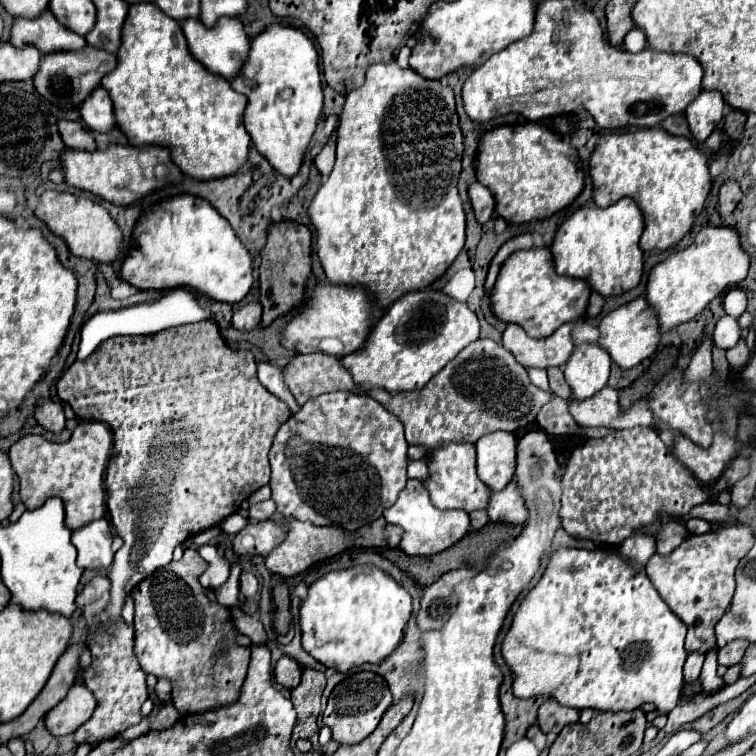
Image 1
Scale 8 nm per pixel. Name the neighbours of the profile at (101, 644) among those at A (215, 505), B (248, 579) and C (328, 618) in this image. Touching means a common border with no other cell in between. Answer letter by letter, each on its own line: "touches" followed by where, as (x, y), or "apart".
A: touches (112, 620)
B: apart
C: apart

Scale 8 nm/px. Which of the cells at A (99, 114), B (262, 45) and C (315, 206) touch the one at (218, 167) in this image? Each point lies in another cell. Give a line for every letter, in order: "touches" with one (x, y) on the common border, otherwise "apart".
A: touches (112, 103)
B: touches (244, 111)
C: apart

